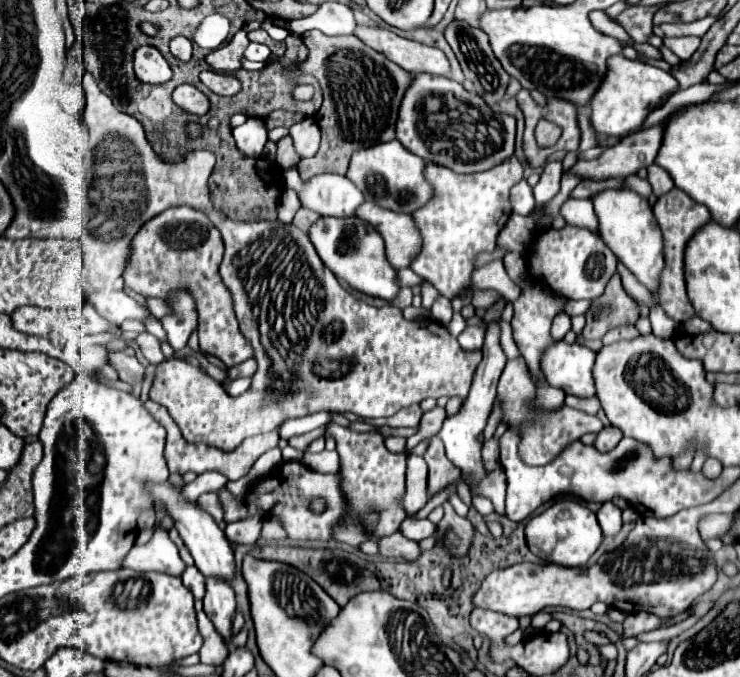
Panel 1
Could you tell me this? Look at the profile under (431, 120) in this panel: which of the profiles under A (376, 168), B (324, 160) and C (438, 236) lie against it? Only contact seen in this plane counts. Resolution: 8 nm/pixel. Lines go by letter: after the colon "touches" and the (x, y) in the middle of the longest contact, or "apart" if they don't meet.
A: touches (410, 150)
B: touches (399, 106)
C: touches (472, 172)

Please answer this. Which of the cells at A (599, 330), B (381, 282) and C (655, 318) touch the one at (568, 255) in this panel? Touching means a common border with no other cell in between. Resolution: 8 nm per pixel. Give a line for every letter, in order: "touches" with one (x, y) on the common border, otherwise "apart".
A: touches (604, 288)
B: apart
C: touches (607, 246)

